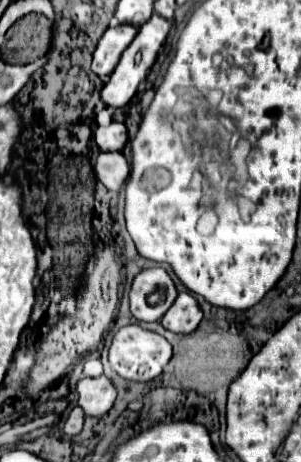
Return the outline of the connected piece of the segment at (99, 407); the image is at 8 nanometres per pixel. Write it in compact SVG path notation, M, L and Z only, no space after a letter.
M105 375L97 379L91 379L91 377L79 379L77 393L79 393L79 399L77 399L79 407L85 411L85 415L91 415L91 417L103 417L113 407L113 401L117 397L113 383Z

